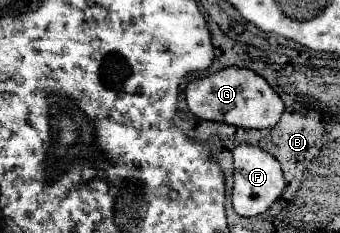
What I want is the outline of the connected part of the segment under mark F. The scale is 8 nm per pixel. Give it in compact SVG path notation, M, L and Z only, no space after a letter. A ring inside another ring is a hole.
M241 143L233 149L233 159L235 159L235 171L233 173L233 209L241 217L253 217L259 213L265 213L279 197L283 197L285 191L285 175L281 171L279 161L267 153L261 147Z

